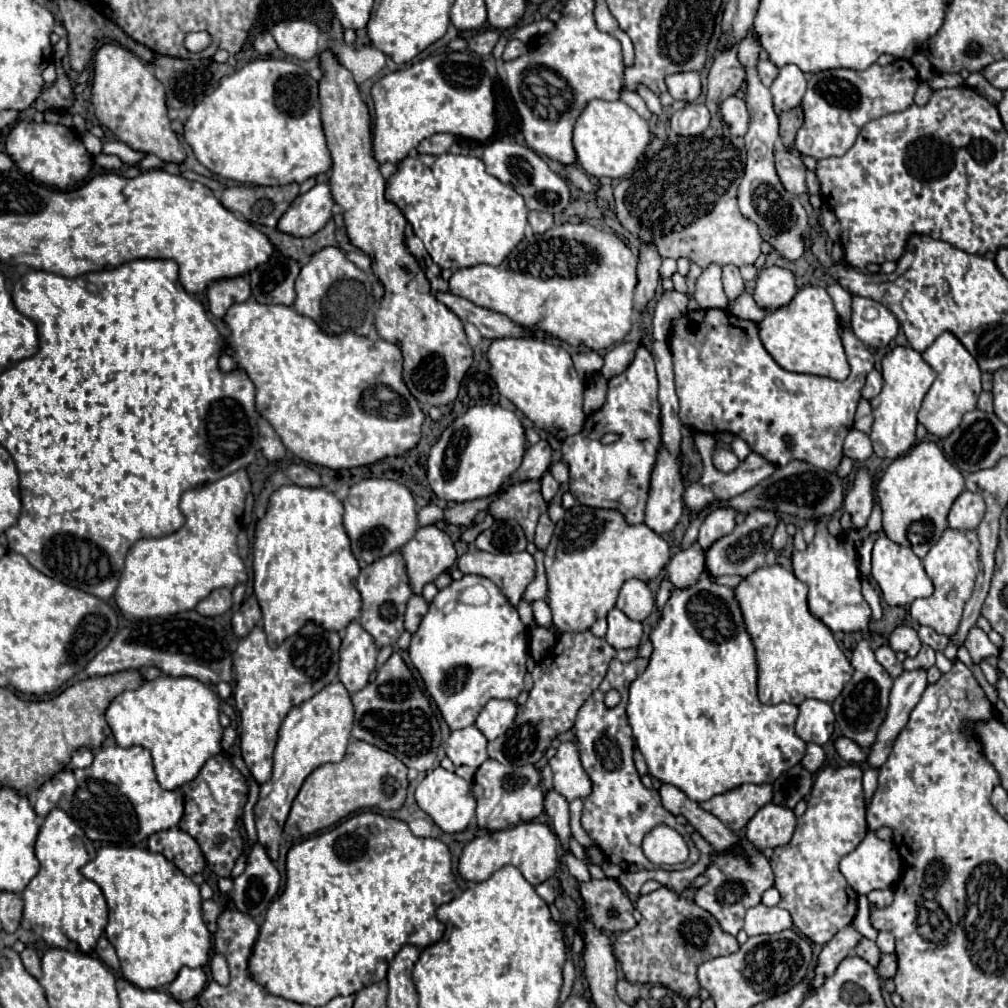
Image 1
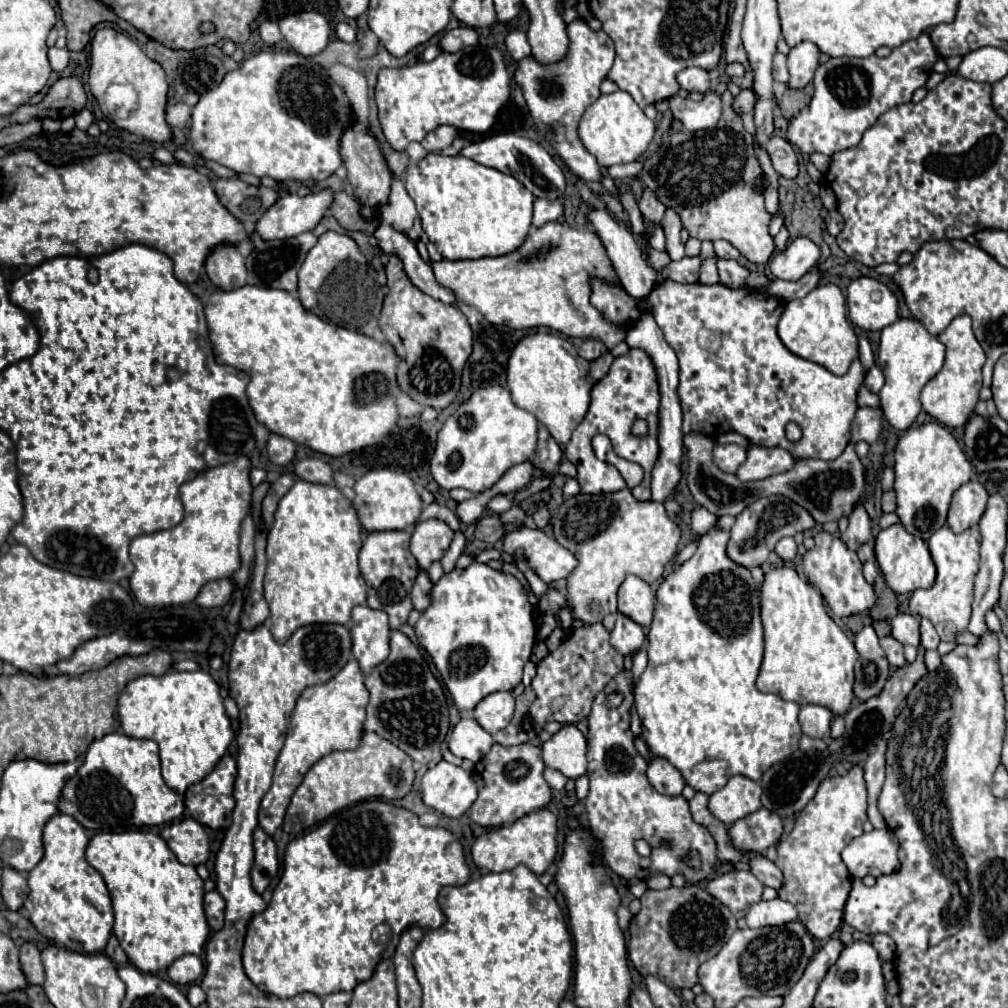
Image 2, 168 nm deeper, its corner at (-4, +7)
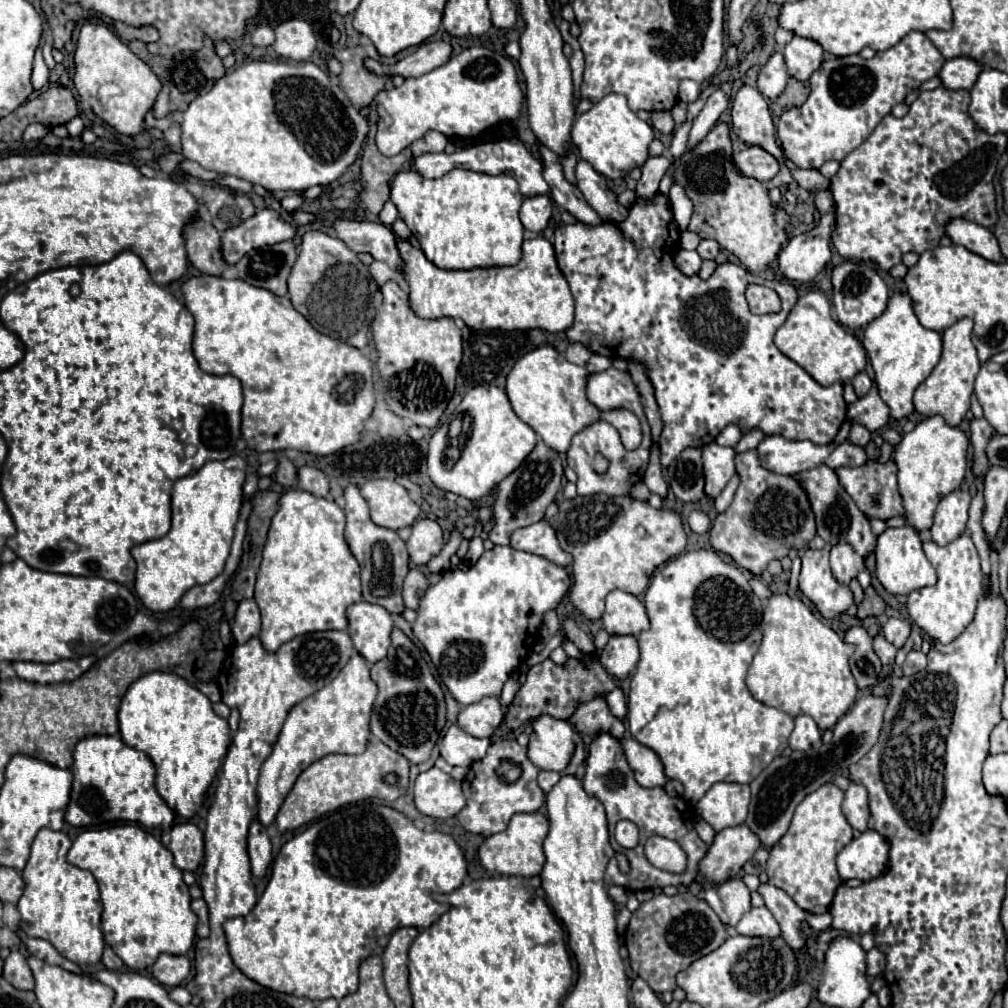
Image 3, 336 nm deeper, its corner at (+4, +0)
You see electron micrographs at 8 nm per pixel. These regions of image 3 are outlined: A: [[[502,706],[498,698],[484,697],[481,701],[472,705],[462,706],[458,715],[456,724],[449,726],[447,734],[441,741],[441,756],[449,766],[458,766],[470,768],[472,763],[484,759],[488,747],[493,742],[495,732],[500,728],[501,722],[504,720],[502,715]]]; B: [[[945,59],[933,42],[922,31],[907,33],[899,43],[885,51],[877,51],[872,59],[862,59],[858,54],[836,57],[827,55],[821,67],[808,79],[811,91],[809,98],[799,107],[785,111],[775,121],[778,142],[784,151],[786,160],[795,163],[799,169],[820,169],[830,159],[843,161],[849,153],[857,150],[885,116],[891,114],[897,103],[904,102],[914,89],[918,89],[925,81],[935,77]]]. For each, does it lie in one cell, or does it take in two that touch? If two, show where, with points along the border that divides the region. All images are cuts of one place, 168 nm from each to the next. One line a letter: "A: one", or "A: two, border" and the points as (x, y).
A: two, border (456, 724), (472, 736), (489, 737)
B: one

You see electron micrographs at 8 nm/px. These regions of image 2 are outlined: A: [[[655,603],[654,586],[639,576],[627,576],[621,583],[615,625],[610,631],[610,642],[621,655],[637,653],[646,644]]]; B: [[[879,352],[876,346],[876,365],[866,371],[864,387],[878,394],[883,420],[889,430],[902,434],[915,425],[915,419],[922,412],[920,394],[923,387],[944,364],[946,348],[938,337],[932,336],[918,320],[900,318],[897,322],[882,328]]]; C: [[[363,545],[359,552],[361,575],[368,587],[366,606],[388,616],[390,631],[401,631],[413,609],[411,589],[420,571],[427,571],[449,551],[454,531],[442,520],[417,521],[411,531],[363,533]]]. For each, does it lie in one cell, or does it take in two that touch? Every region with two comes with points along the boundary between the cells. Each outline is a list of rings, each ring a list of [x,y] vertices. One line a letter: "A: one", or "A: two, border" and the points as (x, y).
A: two, border (617, 611), (628, 615), (646, 630)
B: two, border (876, 365), (883, 374), (883, 384), (878, 393)
C: two, border (411, 531), (409, 551), (420, 570)

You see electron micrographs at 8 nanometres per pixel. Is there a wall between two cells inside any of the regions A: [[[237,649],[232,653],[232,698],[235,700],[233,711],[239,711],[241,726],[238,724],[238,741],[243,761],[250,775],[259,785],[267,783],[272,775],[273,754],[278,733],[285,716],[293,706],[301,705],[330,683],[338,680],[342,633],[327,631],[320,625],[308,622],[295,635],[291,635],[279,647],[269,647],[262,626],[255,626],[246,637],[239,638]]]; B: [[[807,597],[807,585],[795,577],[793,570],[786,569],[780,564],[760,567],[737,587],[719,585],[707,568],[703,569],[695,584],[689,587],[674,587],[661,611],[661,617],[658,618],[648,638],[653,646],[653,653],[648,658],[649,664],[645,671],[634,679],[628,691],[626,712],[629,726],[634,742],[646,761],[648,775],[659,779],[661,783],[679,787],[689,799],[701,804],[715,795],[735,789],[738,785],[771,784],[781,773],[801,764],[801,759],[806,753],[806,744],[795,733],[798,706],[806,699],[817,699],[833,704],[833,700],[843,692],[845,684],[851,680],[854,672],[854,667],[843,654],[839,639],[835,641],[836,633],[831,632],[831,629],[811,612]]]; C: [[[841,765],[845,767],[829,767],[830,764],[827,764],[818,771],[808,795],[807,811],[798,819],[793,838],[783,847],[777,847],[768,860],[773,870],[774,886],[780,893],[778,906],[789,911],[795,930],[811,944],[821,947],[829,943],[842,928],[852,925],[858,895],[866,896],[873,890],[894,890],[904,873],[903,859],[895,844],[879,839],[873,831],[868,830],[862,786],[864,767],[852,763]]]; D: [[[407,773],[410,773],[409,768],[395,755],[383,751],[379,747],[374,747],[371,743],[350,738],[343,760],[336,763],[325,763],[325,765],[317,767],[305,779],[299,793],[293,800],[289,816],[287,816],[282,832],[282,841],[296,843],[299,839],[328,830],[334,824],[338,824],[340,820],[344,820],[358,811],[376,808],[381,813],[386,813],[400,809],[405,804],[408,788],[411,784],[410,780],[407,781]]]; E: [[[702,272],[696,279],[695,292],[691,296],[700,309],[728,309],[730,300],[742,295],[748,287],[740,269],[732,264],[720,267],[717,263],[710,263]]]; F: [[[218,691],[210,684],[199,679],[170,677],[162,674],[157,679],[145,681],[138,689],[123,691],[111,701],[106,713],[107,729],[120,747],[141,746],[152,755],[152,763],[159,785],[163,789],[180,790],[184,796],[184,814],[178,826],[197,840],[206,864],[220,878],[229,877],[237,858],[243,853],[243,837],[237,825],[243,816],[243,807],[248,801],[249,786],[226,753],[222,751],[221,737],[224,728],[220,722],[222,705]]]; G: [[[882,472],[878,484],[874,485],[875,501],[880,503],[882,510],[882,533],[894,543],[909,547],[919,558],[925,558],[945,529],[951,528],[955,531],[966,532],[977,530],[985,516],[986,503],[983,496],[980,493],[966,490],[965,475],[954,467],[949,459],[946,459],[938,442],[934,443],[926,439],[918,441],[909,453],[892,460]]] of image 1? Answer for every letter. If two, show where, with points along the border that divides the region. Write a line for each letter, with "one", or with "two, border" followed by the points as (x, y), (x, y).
A: one
B: two, border (736, 587), (735, 598), (755, 649), (758, 698), (768, 704), (783, 701), (797, 706)
C: two, border (868, 830), (864, 837), (838, 862), (839, 871), (849, 886), (858, 894)
D: one
E: two, border (722, 267), (721, 284), (729, 300)
F: two, border (222, 752), (212, 756), (193, 778), (178, 788)
G: two, border (965, 490), (954, 499), (948, 510), (948, 527)

